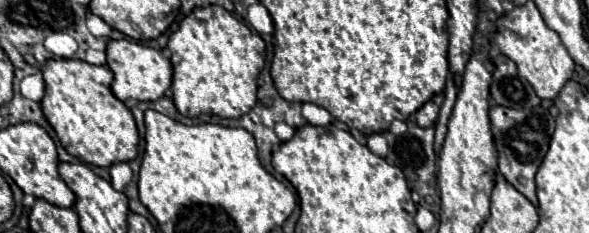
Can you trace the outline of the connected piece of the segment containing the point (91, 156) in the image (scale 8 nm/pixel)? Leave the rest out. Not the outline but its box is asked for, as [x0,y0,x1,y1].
[40,59,140,167]

